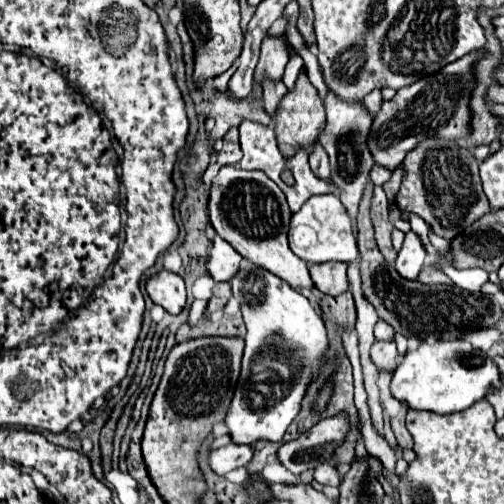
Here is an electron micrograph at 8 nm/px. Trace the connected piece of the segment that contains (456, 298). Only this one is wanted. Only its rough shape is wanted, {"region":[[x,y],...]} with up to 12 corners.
{"region":[[368,181],[358,207],[364,297],[398,333],[464,339],[494,327],[492,295],[408,281],[382,257]]}

